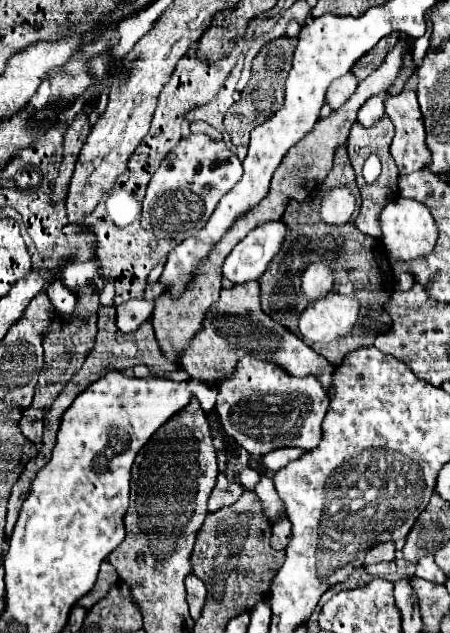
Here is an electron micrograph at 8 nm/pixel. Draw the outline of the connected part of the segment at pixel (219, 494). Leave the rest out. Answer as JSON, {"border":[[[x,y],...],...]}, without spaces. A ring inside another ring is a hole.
{"border":[[[220,474],[216,480],[216,486],[214,486],[214,500],[208,500],[208,508],[212,512],[216,512],[224,506],[230,506],[240,498],[242,492],[244,492],[244,488],[238,482],[230,482],[224,474]]]}

